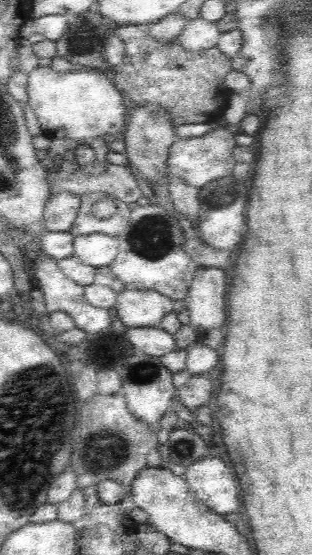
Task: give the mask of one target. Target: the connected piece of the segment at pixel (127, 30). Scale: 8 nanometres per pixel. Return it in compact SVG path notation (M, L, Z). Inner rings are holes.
M123 24L114 30L124 42L124 62L118 68L108 70L112 83L124 94L128 104L140 106L143 104L158 104L172 115L174 126L180 124L198 124L216 120L223 114L230 95L224 79L232 70L232 57L226 56L217 46L201 51L188 51L176 41L162 43L153 38L150 25Z

